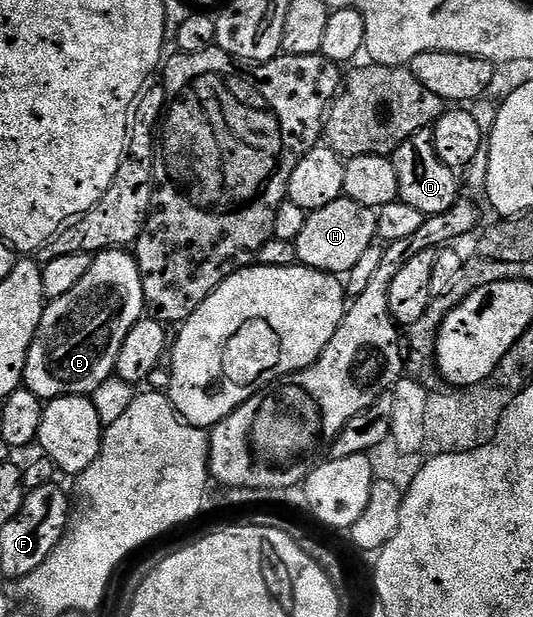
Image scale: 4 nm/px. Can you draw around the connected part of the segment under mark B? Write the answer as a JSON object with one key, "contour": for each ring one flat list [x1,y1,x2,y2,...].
{"contour":[[109,248,106,252,98,253,98,255,92,259,85,278,81,278,81,282,77,282,77,286,73,286,73,290,69,290,69,294,61,294,61,298,50,301,50,303,44,307,43,317,39,323,39,328,35,331,35,337,33,338,31,349,27,355,27,365,23,371,23,384,30,392,37,394,39,399,44,402,55,400,58,396,91,396,103,382,113,376,115,363,119,357,119,351,125,342,125,338,129,334,129,330,133,330,133,326,136,322,144,319,144,316,145,305,143,303,143,291,141,290,141,274,139,273,139,264,135,261,134,255,132,255,130,251,121,248]]}

